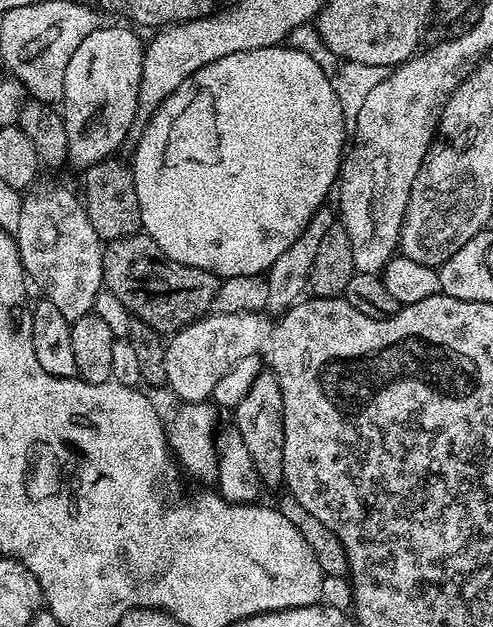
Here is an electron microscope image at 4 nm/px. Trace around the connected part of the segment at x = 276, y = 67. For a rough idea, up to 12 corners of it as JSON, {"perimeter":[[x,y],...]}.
{"perimeter":[[281,43],[139,130],[143,232],[267,274],[337,184],[346,110]]}

